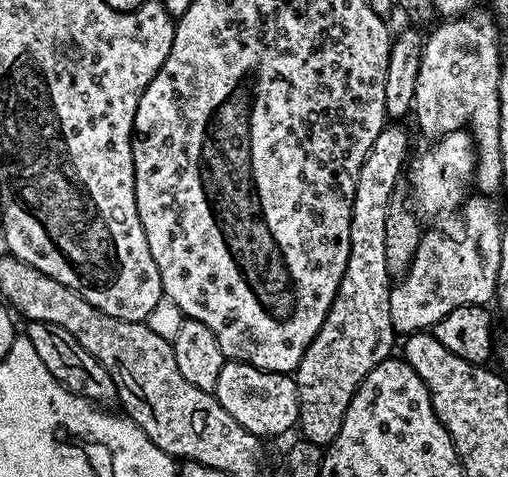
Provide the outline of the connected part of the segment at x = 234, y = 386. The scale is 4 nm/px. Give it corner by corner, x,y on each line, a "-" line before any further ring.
226,360
219,378
215,381
213,397
251,434
259,438
281,436
284,432
294,431
299,414
299,394
297,381
288,372
268,372
251,366
247,362

